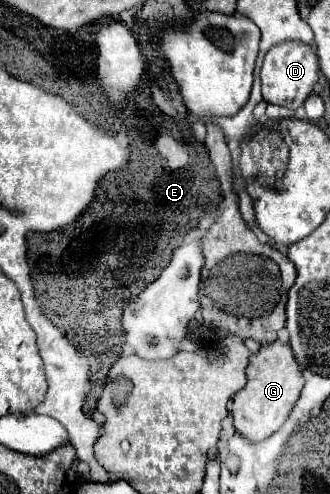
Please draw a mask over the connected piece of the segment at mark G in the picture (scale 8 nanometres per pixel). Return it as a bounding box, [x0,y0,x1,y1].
[231,342,305,442]

